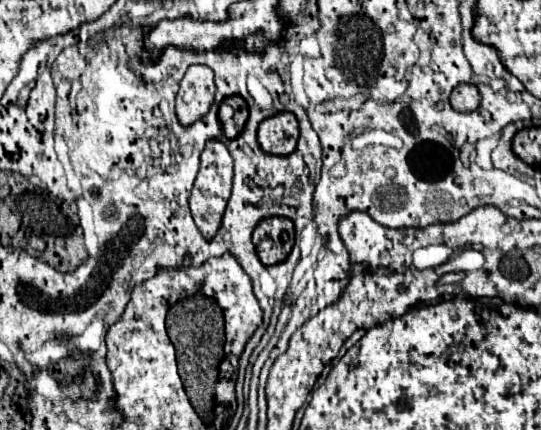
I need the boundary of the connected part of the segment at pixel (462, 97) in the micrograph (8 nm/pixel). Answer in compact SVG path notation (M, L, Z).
M460 83L450 93L450 103L456 111L474 111L480 105L478 87L472 83Z

